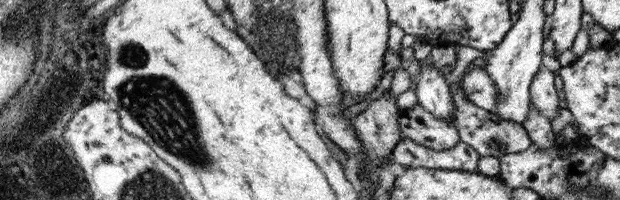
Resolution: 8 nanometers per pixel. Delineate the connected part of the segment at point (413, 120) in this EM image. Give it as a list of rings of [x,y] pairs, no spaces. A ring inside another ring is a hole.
[[[419,105],[398,113],[397,123],[401,135],[410,137],[426,148],[446,150],[459,141],[458,131],[452,123],[428,114]]]

